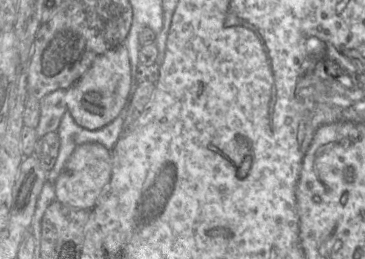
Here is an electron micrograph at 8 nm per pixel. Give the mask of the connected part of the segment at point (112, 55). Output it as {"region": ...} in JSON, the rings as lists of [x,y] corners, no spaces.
{"region":[[[121,44],[97,56],[80,79],[66,90],[68,111],[79,126],[88,130],[101,129],[120,114],[130,88],[130,59],[127,48]]]}

